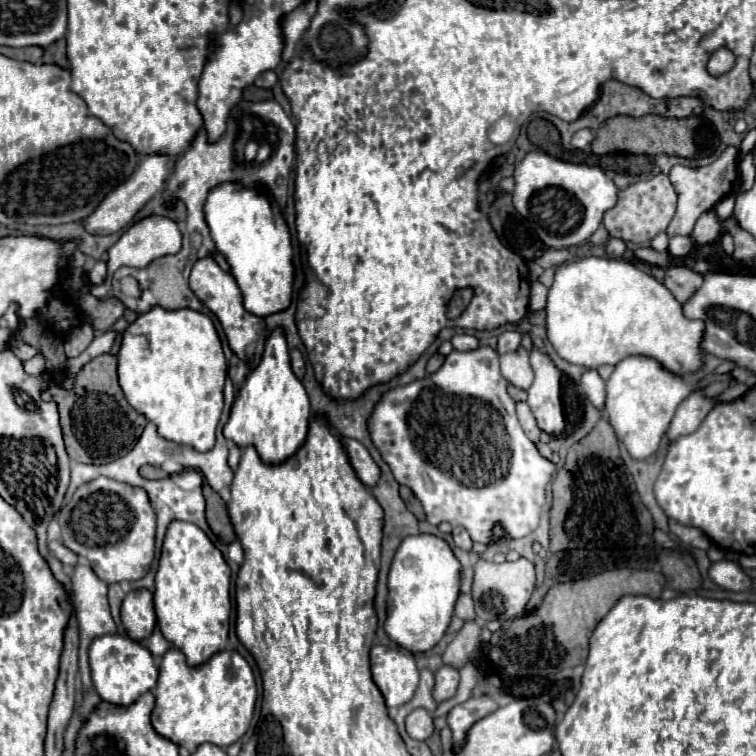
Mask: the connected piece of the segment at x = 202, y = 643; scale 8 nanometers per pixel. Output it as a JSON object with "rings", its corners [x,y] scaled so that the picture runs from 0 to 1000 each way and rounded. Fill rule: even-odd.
{"rings":[[[254,690],[222,696],[205,762],[204,802],[217,844],[243,862],[251,881],[265,881],[299,857],[307,807],[304,749],[272,704]]]}

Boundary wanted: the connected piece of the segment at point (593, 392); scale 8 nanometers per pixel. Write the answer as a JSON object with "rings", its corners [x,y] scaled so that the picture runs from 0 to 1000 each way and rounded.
{"rings":[[[786,487],[775,489],[775,492],[770,495],[767,511],[770,511],[772,521],[778,524],[778,529],[780,529],[791,542],[796,542],[796,540],[799,540],[799,529],[802,529],[802,516],[799,516],[802,508],[799,508],[799,503],[794,500],[794,495],[791,495]]]}

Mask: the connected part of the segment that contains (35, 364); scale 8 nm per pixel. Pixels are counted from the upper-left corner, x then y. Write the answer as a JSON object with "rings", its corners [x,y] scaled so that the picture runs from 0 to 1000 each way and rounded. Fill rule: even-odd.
{"rings":[[[48,468],[45,474],[40,474],[40,476],[34,476],[32,479],[32,489],[37,492],[37,495],[42,495],[42,497],[53,497],[61,487],[58,487],[58,474],[53,471],[53,468]]]}

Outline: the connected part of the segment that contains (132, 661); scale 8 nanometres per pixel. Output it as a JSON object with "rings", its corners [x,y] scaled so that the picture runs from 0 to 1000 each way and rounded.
{"rings":[[[138,839],[124,844],[116,857],[116,873],[127,915],[135,926],[151,929],[153,934],[169,934],[206,907],[209,884],[204,878],[204,868],[193,854],[167,839]]]}

